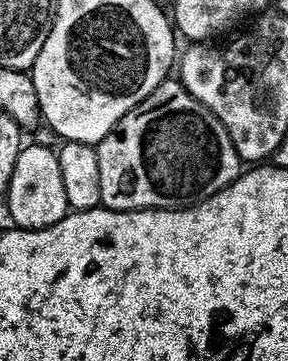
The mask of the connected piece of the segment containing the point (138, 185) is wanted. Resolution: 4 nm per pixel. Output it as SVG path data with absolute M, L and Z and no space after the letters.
M173 76L162 80L151 96L119 119L96 148L101 206L106 210L182 210L215 196L243 172L227 128Z

